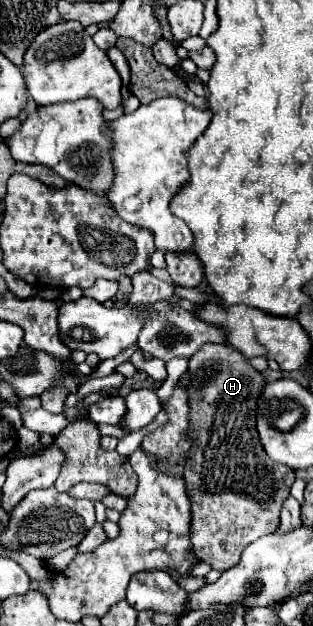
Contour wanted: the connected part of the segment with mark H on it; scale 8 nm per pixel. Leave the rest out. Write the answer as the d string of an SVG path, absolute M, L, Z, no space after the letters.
M208 343L188 361L190 379L186 383L190 399L190 421L188 439L192 439L192 451L184 465L184 483L192 503L192 553L198 561L208 563L216 571L226 571L240 561L242 551L262 535L276 531L280 523L282 503L290 495L294 483L294 471L282 463L274 463L262 449L256 433L256 401L264 389L264 377L258 373L248 359L220 343Z

